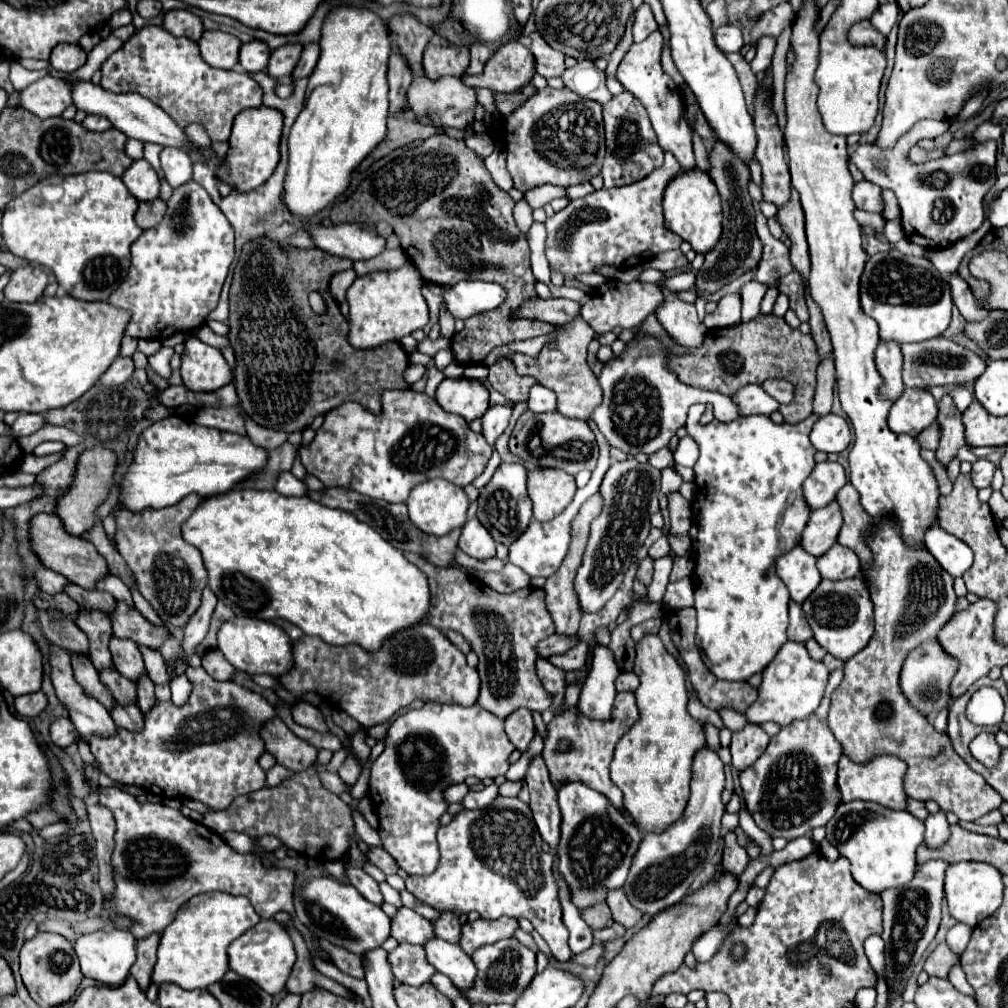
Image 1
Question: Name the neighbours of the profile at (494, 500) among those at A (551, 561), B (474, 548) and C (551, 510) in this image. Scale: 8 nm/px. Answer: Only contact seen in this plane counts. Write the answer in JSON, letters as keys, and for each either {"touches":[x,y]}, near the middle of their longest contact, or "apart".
{"A":{"touches":[522,533]},"B":{"touches":[486,529]},"C":{"touches":[528,495]}}

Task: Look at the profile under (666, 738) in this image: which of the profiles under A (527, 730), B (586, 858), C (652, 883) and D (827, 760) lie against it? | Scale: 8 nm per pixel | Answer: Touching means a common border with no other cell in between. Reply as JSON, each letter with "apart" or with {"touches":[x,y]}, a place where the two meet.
{"A":"apart","B":{"touches":[633,823]},"C":{"touches":[688,797]},"D":"apart"}

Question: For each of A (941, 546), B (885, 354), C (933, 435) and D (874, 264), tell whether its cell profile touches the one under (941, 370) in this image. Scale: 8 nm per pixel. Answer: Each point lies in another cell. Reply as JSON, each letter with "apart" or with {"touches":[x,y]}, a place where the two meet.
{"A":"apart","B":{"touches":[902,366]},"C":"apart","D":{"touches":[921,341]}}

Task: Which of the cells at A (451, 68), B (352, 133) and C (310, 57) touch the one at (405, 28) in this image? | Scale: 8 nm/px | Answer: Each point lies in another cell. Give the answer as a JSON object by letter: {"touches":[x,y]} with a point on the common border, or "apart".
{"A":{"touches":[422,55]},"B":{"touches":[388,27]},"C":"apart"}

